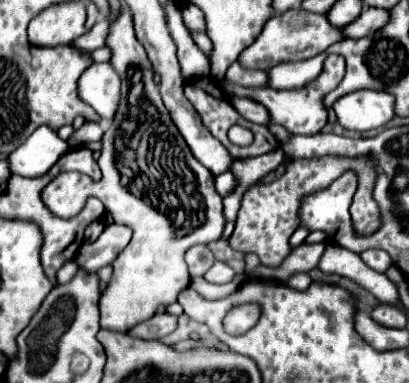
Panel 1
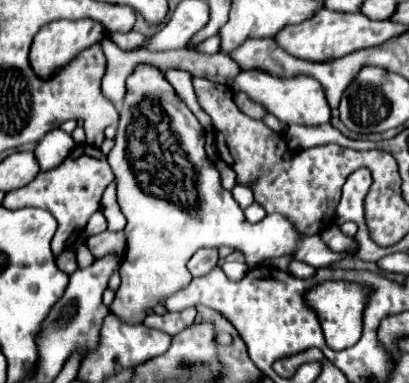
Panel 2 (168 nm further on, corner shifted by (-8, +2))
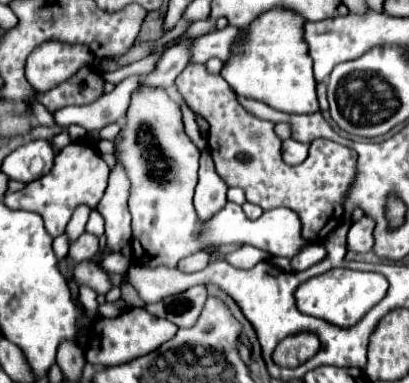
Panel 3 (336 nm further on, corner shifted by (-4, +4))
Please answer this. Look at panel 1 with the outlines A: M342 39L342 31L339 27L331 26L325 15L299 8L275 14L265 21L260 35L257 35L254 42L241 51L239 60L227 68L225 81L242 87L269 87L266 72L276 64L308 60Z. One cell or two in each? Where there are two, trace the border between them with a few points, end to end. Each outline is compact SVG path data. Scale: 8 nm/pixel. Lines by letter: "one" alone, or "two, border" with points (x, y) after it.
A: two, border (237, 61), (247, 69), (259, 69), (265, 72)

